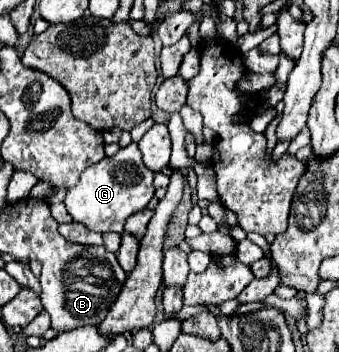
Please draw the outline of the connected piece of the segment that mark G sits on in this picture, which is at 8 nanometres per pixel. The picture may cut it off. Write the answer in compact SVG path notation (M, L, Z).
M130 143L128 147L122 147L114 157L106 157L104 161L98 161L96 165L90 165L80 181L66 193L64 205L74 221L84 223L88 229L106 233L116 231L122 233L124 221L132 215L142 211L150 199L154 197L154 171L146 169L146 165L140 159L140 151L136 143Z

